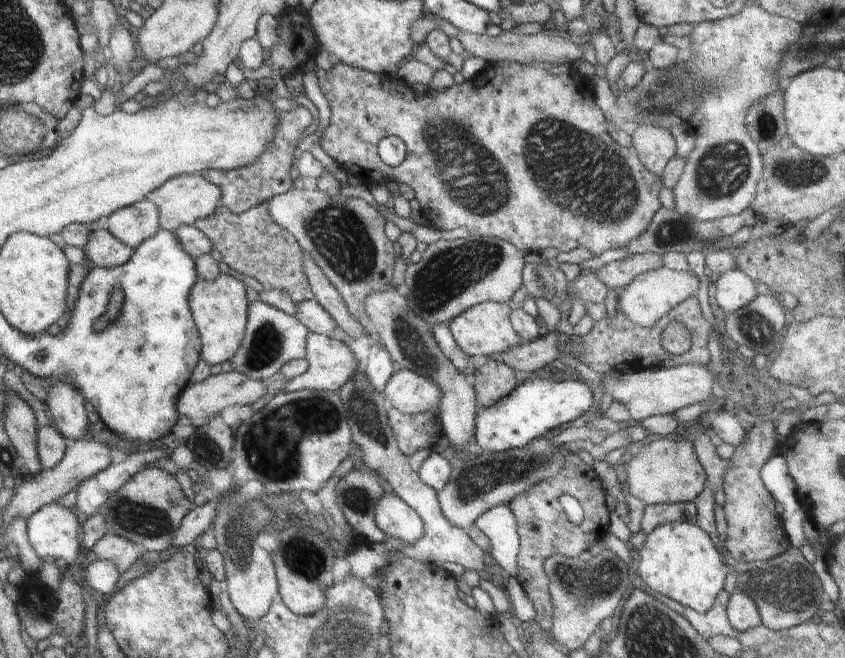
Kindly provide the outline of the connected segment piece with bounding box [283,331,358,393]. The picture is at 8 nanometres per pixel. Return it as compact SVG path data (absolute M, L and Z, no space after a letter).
M309 331L306 337L306 356L308 368L300 376L289 379L283 392L292 391L337 391L356 372L358 360L352 349L337 337L329 337Z

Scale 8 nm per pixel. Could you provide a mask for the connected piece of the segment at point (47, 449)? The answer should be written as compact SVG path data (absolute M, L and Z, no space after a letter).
M52 423L37 430L37 453L42 469L53 469L62 459L68 444Z

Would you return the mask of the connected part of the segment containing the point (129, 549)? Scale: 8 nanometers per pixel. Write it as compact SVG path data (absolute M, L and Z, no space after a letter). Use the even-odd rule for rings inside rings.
M106 533L96 544L88 551L90 559L106 559L112 561L121 574L128 570L136 560L141 556L142 550L131 543L127 538Z

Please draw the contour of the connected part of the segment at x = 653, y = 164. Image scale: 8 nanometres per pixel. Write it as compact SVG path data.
M639 125L631 134L632 146L646 170L659 177L665 164L676 155L676 143L669 130L656 125Z

